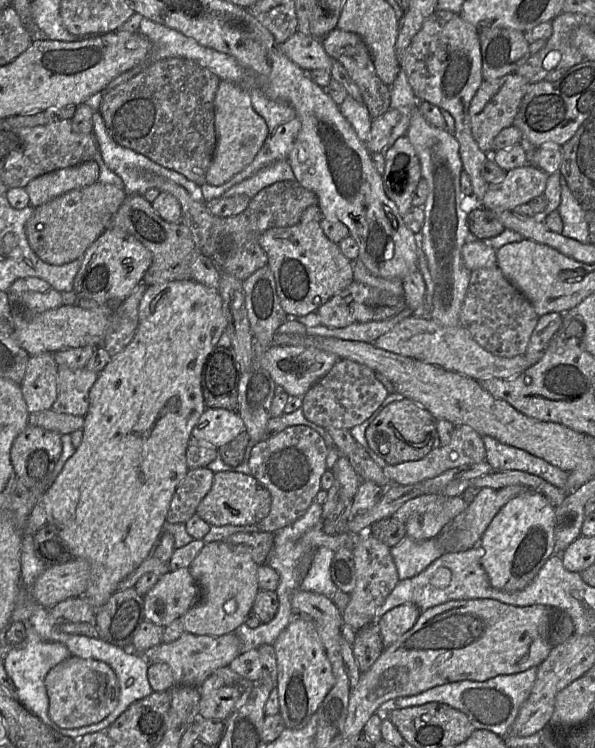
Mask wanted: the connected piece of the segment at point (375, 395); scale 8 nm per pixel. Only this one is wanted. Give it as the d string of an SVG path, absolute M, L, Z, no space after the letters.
M338 360L302 397L301 409L307 420L324 429L350 430L368 419L388 394L372 369L351 360Z

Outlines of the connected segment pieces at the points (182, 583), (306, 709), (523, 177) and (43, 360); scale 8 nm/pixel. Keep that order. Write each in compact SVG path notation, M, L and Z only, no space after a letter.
M180 568L160 576L143 599L145 619L165 628L199 602L200 589L189 568Z
M293 617L273 647L277 659L276 689L279 697L279 714L286 728L302 729L335 684L331 663L314 623L306 617Z
M526 164L514 168L507 171L505 177L500 182L489 184L483 198L476 204L489 213L512 211L515 207L527 204L533 198L544 194L548 176L534 164Z
M53 353L30 356L21 383L28 412L38 413L52 408L58 395L58 367Z

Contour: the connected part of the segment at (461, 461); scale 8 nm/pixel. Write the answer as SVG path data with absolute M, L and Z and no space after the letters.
M455 426L451 440L446 446L432 449L420 460L403 462L397 465L386 465L383 473L395 484L411 485L426 479L434 478L446 470L458 466L485 461L485 447L482 436L469 426Z

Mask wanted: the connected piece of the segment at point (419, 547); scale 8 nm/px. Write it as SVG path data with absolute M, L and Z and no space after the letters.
M408 536L391 547L390 551L397 568L399 580L419 574L444 553L436 538L415 541Z

